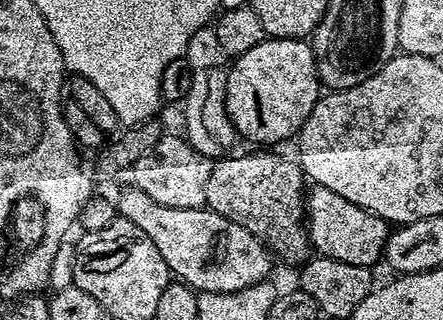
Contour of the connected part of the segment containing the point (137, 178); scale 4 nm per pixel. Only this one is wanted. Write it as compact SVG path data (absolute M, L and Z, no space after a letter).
M164 135L152 150L132 165L130 181L162 207L203 209L206 205L206 183L212 174L212 166L213 162L202 156L183 136Z

